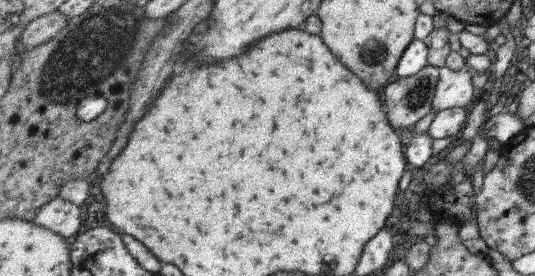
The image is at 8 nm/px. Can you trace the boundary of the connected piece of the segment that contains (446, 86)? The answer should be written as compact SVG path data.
M464 66L457 72L443 67L439 73L439 84L434 100L435 112L445 109L468 108L476 96L474 74Z

